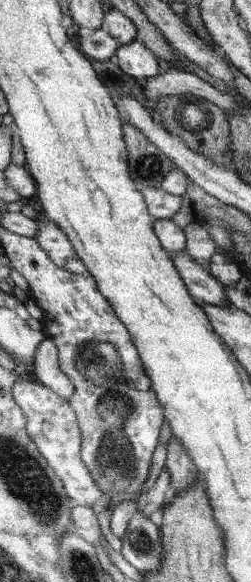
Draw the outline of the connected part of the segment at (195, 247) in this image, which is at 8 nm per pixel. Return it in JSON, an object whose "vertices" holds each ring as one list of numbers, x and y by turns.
{"vertices":[[193,219,184,230,187,236,187,247,185,250,196,263,208,269,212,258,220,249,219,245,217,245,217,241,213,239,211,233,209,233,203,225,195,219]]}

